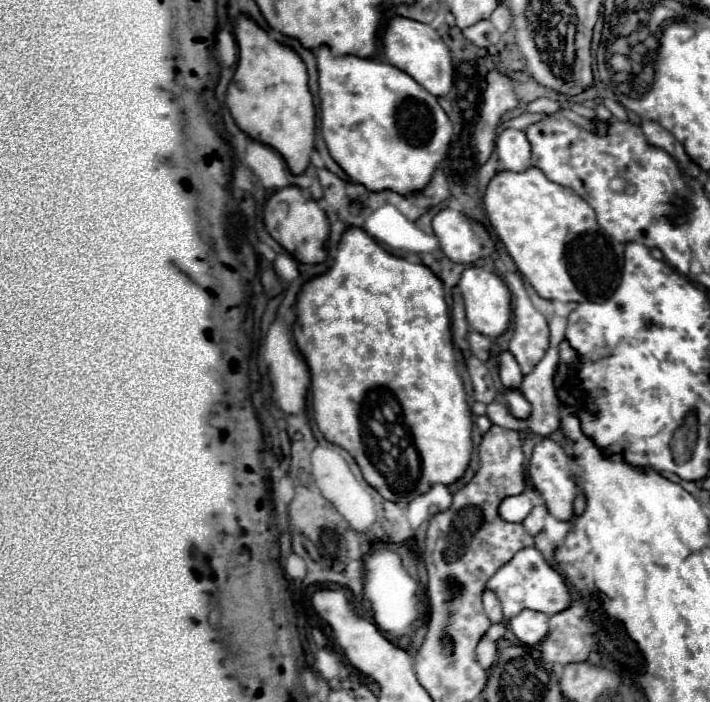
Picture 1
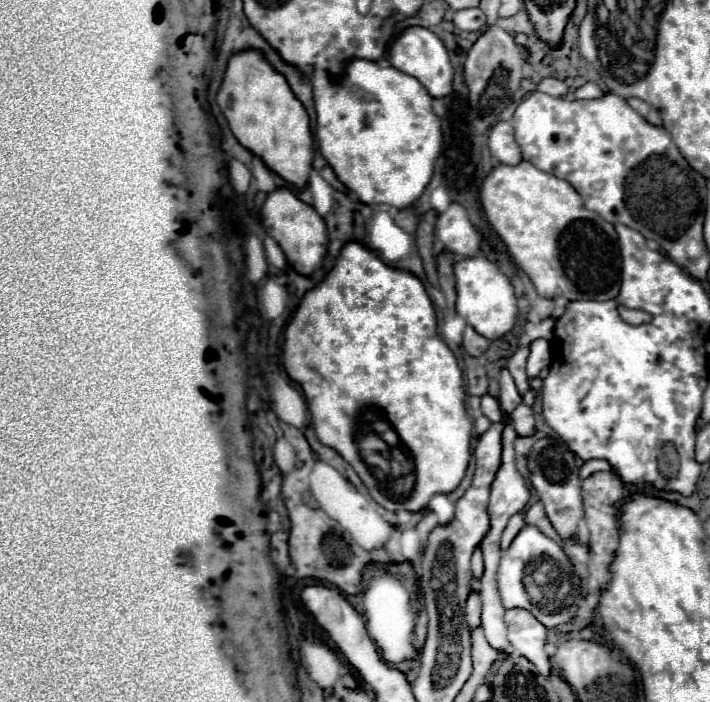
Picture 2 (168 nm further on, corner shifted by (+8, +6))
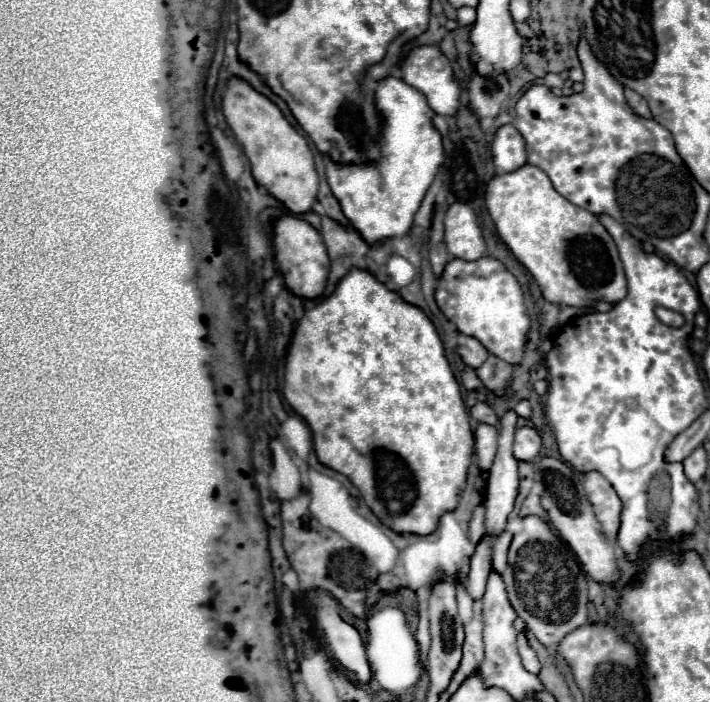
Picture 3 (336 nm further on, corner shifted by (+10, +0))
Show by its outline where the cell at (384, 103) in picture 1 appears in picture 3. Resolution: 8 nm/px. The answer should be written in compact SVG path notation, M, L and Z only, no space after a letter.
M390 75L374 83L374 107L382 115L378 133L380 159L368 163L336 163L326 155L328 185L352 227L368 243L408 233L424 193L444 161L442 137L432 125L434 111L420 91Z

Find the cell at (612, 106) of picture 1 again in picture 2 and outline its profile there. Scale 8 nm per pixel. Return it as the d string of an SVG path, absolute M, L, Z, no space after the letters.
M588 81L588 83L584 83L582 87L574 89L574 95L576 95L578 99L596 99L596 97L602 97L602 89L600 89L596 83Z

